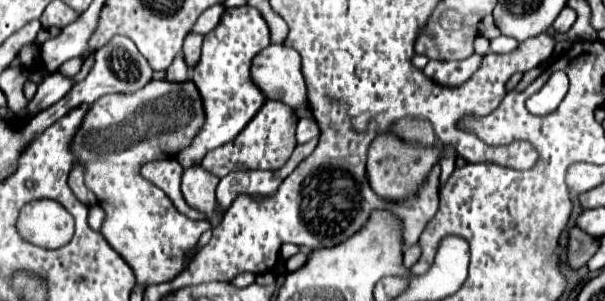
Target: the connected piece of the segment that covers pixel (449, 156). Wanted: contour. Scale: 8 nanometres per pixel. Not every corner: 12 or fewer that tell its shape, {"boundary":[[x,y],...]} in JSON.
{"boundary":[[380,135],[368,151],[376,195],[398,203],[418,195],[430,167],[442,163],[442,185],[456,155],[410,147]]}

